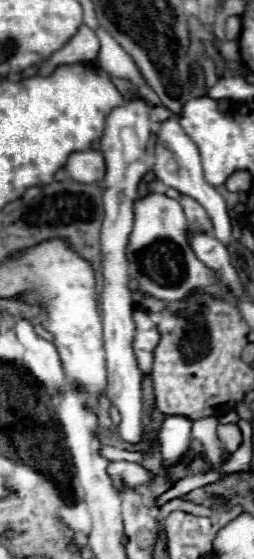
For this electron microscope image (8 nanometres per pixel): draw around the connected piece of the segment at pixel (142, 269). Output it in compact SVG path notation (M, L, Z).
M150 192L142 198L136 198L134 228L126 246L128 274L138 282L138 290L132 292L136 302L140 302L144 296L176 302L186 300L192 292L204 292L224 300L230 298L230 294L224 292L220 282L214 278L214 272L208 266L204 266L192 252L188 242L190 232L192 228L178 200L158 192Z

